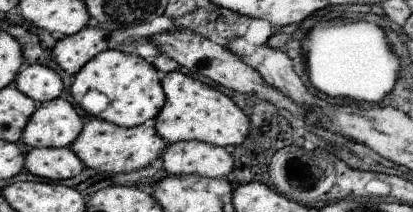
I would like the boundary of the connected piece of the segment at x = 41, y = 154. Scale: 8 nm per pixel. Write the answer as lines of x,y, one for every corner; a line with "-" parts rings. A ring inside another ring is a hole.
38,147
26,157
26,172
44,180
66,180
76,176
85,166
68,147

